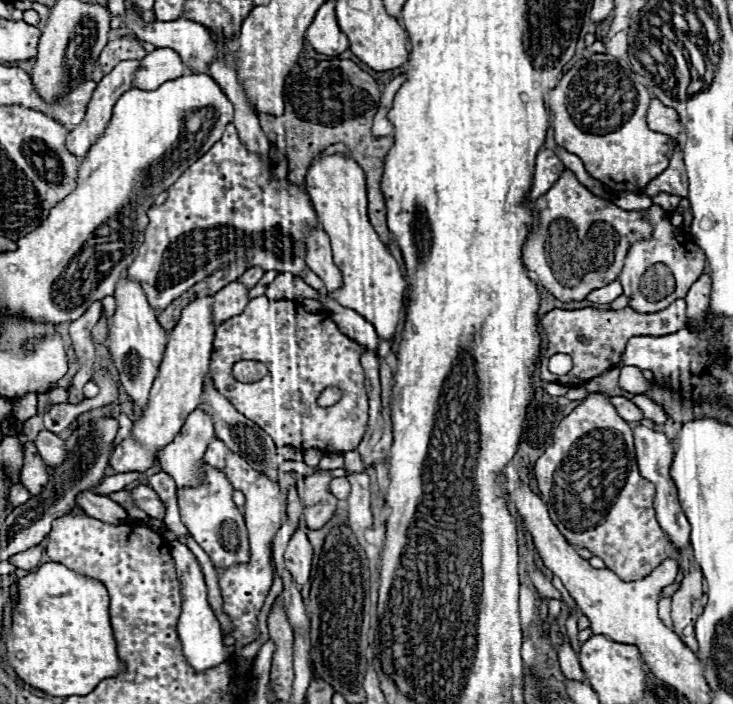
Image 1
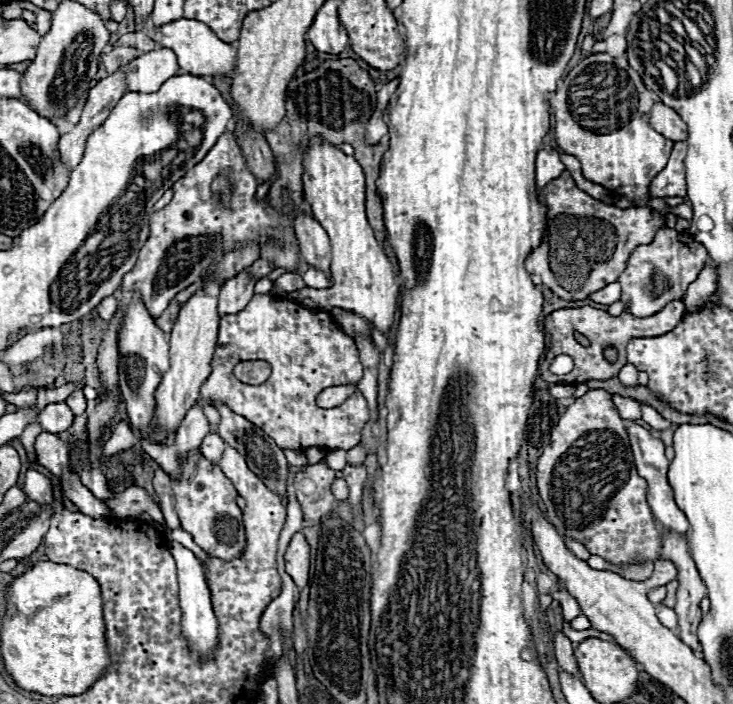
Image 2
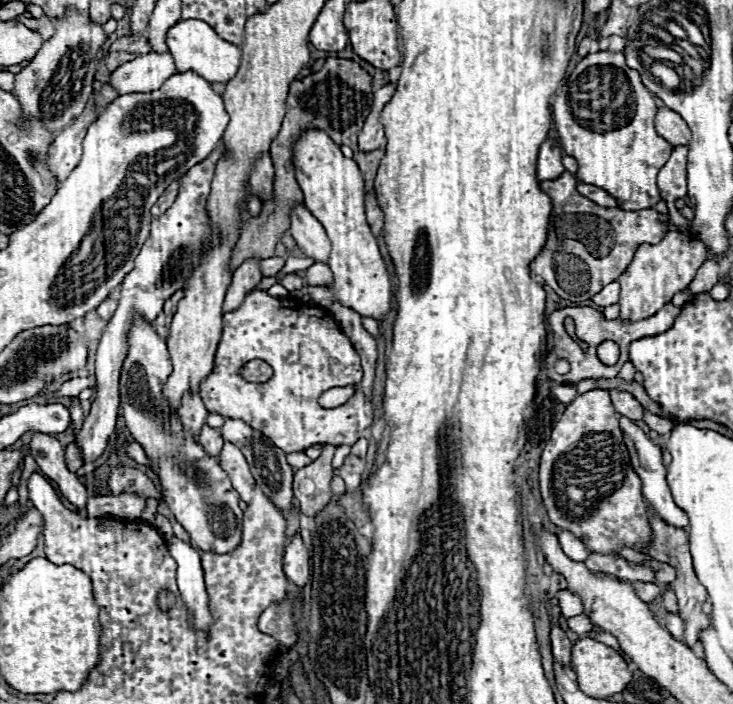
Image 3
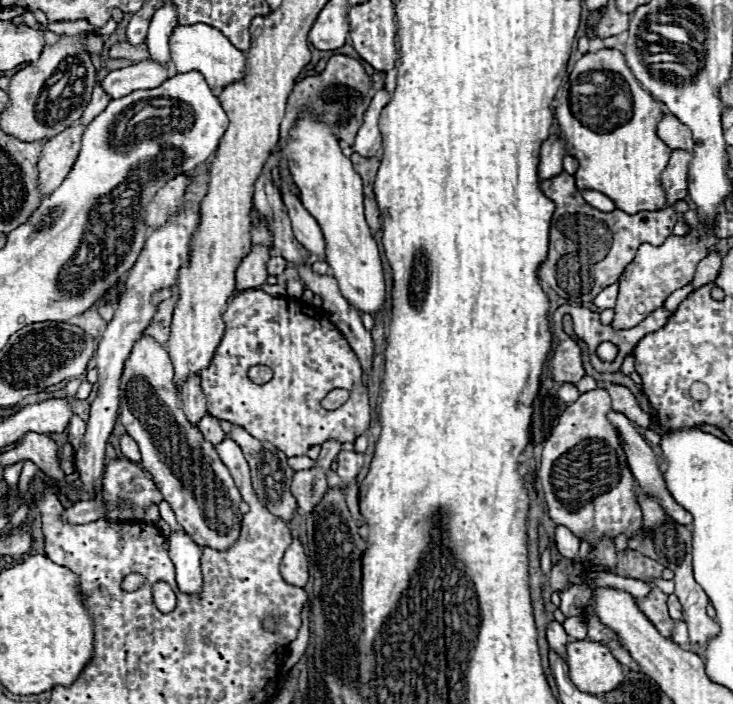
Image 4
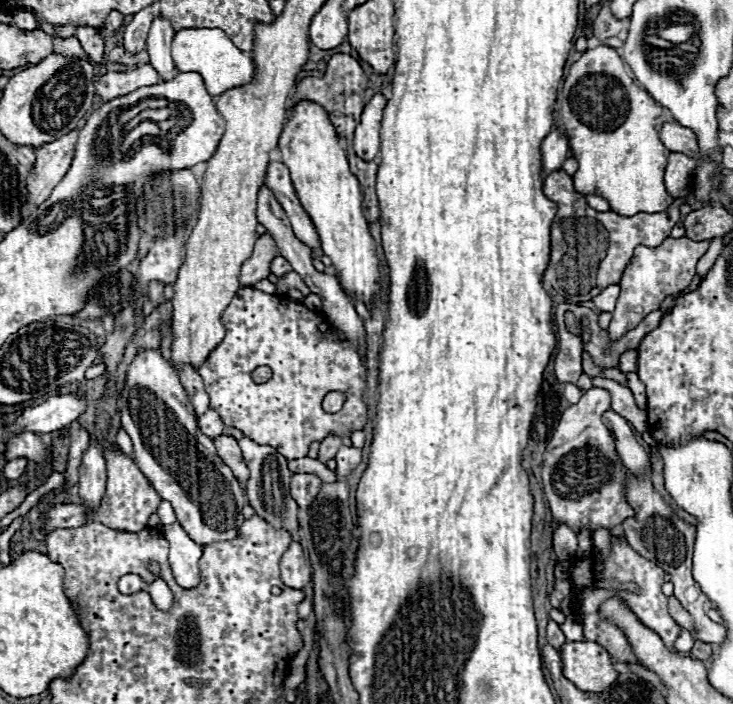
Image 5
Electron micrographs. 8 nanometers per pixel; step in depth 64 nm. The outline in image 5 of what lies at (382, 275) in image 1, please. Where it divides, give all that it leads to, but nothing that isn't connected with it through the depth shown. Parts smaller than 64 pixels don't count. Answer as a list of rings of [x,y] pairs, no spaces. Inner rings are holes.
[[[314,102],[296,104],[288,126],[280,136],[278,148],[282,162],[290,170],[296,194],[318,230],[322,252],[338,270],[344,292],[364,304],[374,304],[374,298],[380,292],[376,242],[370,236],[368,222],[362,214],[362,192],[358,178],[350,172],[346,152],[340,146],[326,112]]]

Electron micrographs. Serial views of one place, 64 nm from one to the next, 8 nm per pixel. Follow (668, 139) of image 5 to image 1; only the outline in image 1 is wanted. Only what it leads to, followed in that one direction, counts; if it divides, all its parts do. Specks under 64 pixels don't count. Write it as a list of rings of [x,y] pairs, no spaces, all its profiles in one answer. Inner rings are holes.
[[[652,98],[650,106],[648,106],[646,120],[648,120],[648,126],[652,130],[662,132],[666,136],[678,136],[684,130],[680,120],[678,120],[678,114],[672,108],[664,106],[658,98]]]

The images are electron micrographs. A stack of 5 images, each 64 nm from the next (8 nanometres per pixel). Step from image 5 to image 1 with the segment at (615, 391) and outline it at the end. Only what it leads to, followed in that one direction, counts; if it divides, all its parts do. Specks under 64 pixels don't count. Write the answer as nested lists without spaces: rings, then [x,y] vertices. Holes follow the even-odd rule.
[[[612,396],[610,402],[616,408],[616,412],[620,414],[620,418],[624,418],[626,422],[640,422],[642,420],[642,410],[632,400],[626,400],[622,396]]]

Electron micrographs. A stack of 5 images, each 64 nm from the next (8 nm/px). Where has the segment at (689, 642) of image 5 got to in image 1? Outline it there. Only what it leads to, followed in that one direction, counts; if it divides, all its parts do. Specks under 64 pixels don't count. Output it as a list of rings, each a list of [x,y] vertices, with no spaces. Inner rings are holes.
[[[662,596],[660,602],[658,602],[658,608],[660,608],[660,618],[666,626],[672,626],[672,618],[670,618],[670,596]]]

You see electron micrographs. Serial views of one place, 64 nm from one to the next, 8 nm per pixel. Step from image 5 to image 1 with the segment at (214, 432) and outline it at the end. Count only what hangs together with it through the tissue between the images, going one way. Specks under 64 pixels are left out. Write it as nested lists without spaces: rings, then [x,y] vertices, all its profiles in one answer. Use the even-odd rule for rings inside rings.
[[[214,438],[214,440],[208,444],[208,450],[206,450],[206,454],[204,454],[204,462],[210,464],[212,468],[222,470],[222,468],[226,466],[226,454],[228,454],[226,446],[224,446],[218,438]]]

